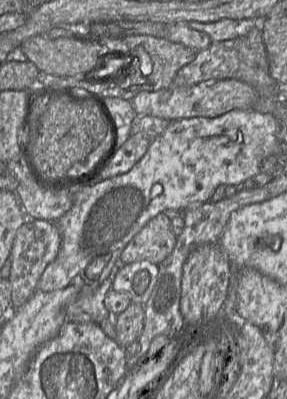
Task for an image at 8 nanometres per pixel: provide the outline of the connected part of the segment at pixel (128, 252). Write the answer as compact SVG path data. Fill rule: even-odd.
M160 213L126 245L120 256L120 265L138 261L149 261L159 265L173 251L176 238L169 213Z

